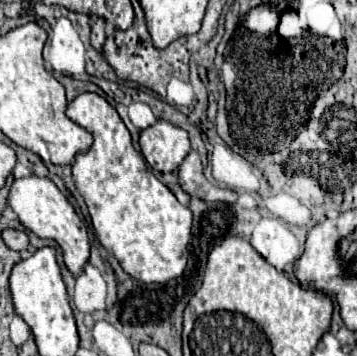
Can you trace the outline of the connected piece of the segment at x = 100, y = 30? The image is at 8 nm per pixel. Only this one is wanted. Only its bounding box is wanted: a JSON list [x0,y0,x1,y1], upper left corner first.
[90,18,106,52]

